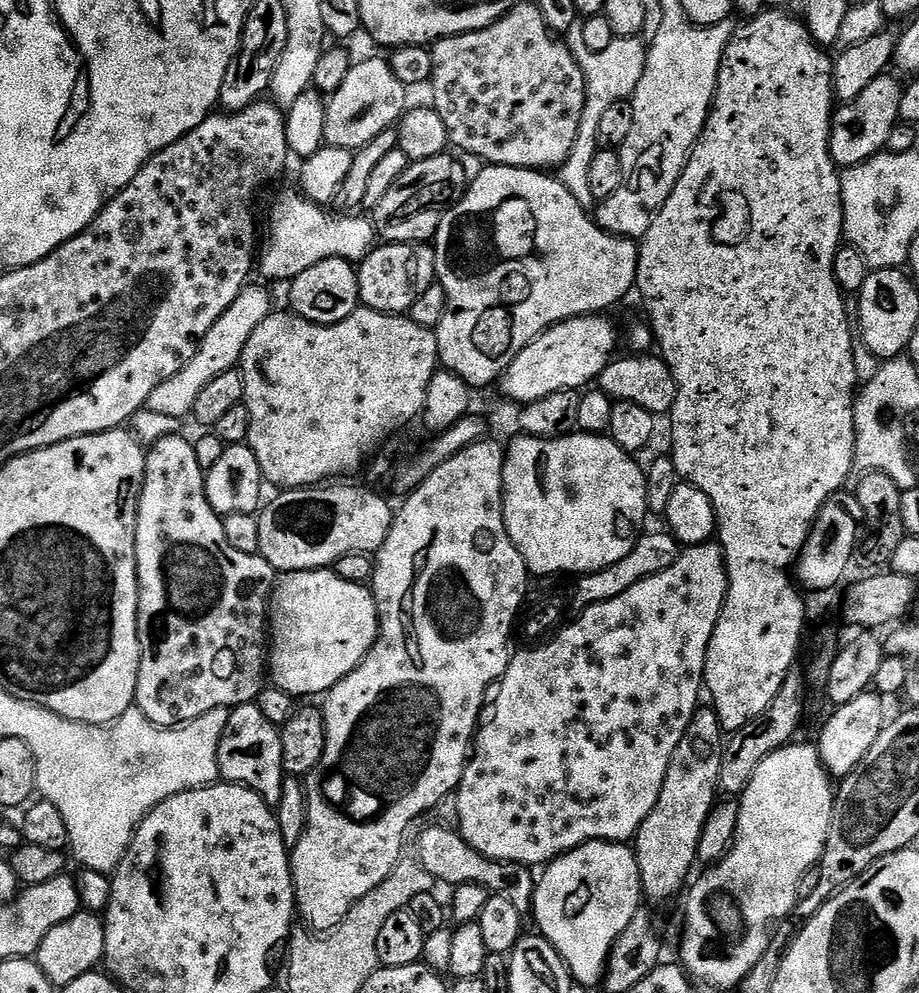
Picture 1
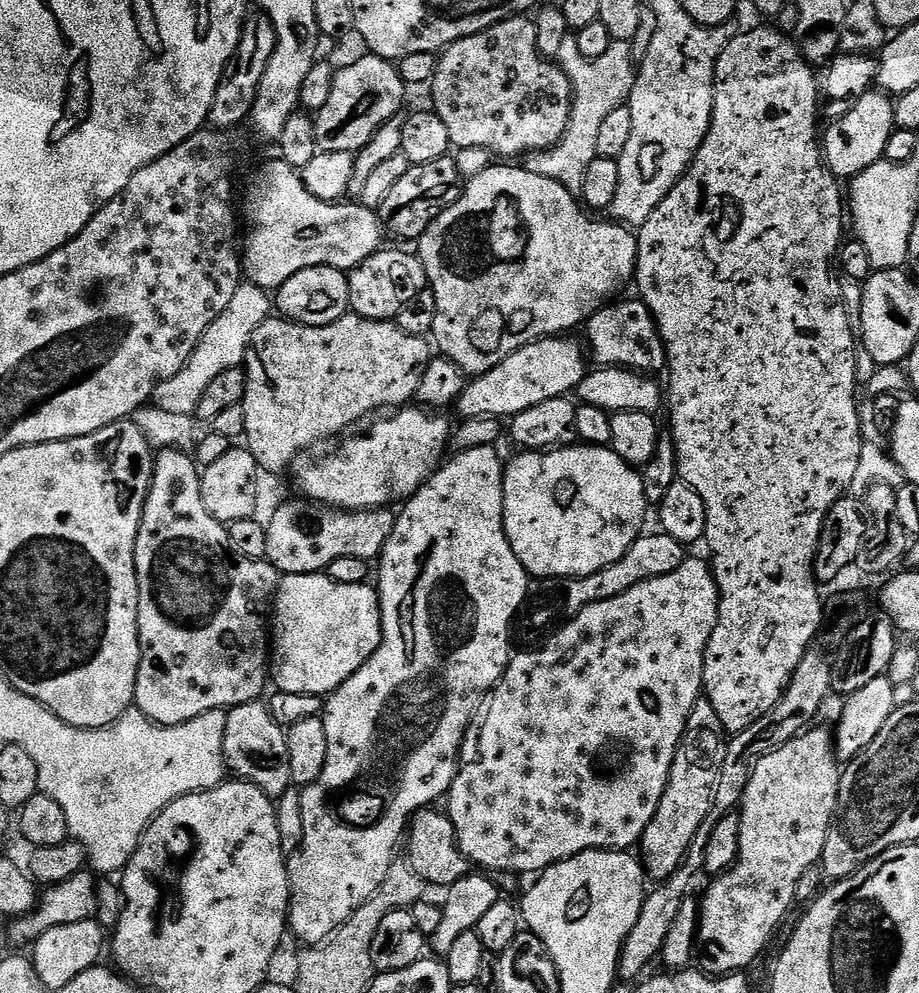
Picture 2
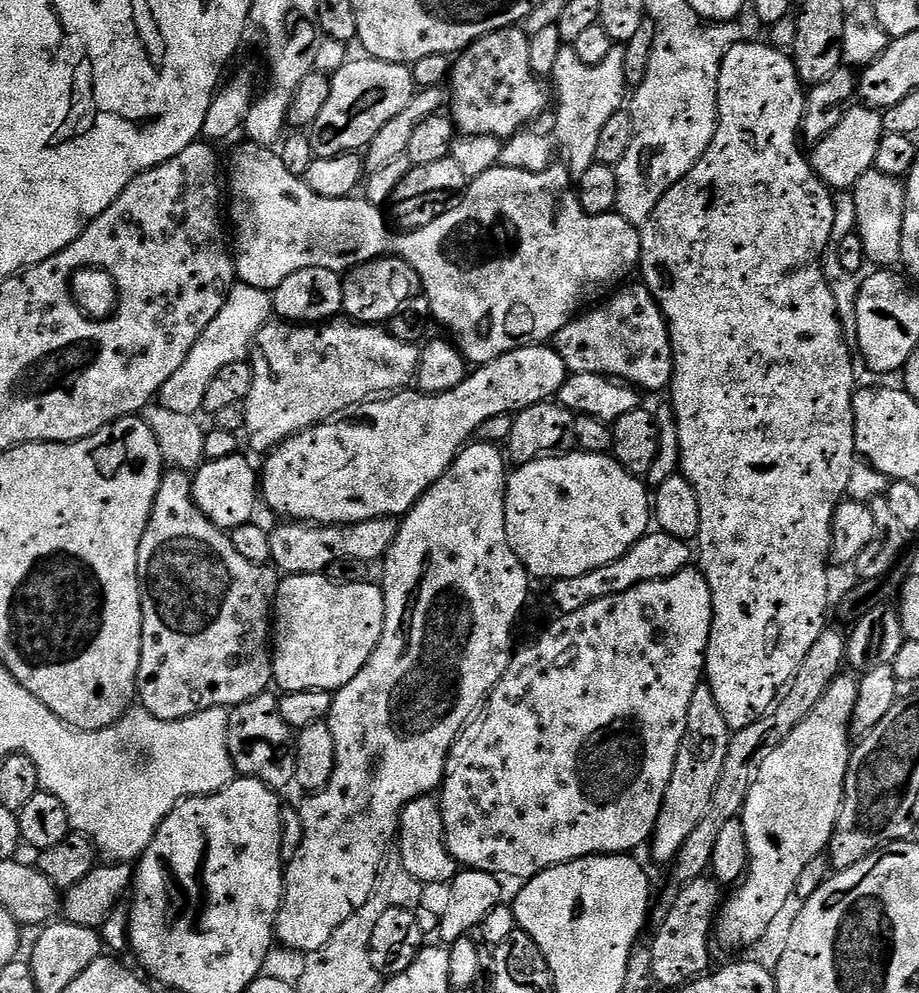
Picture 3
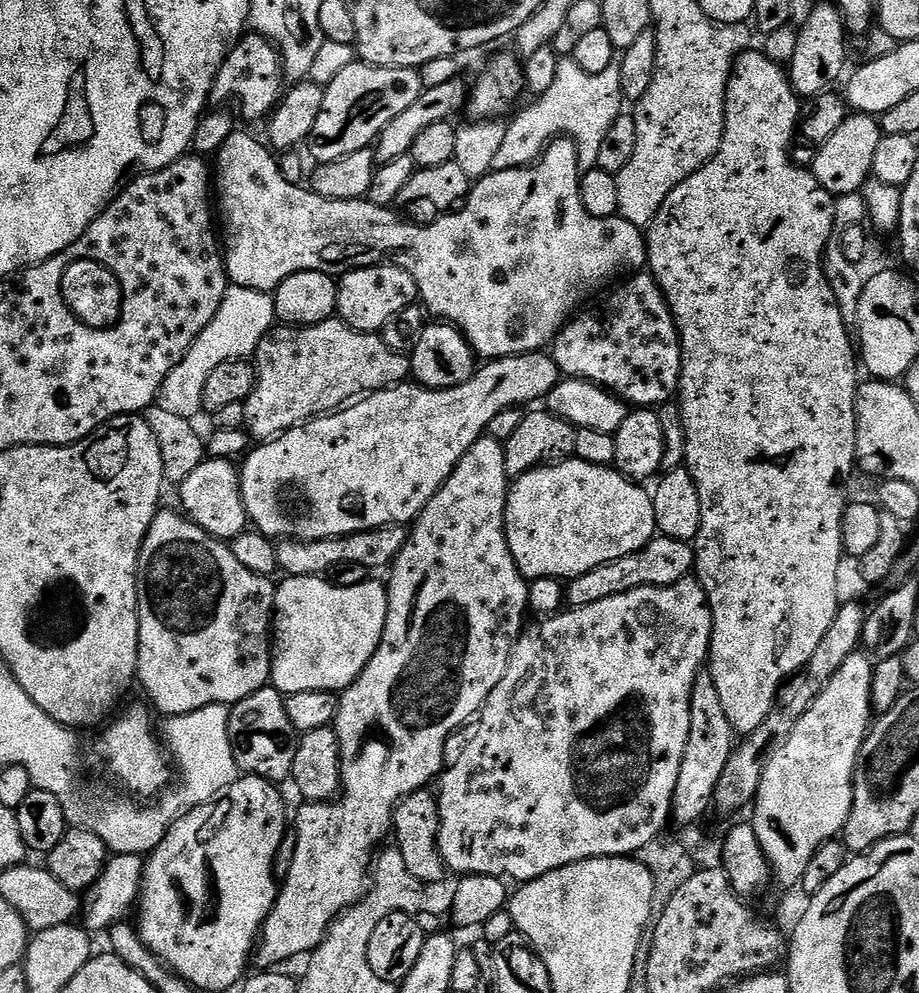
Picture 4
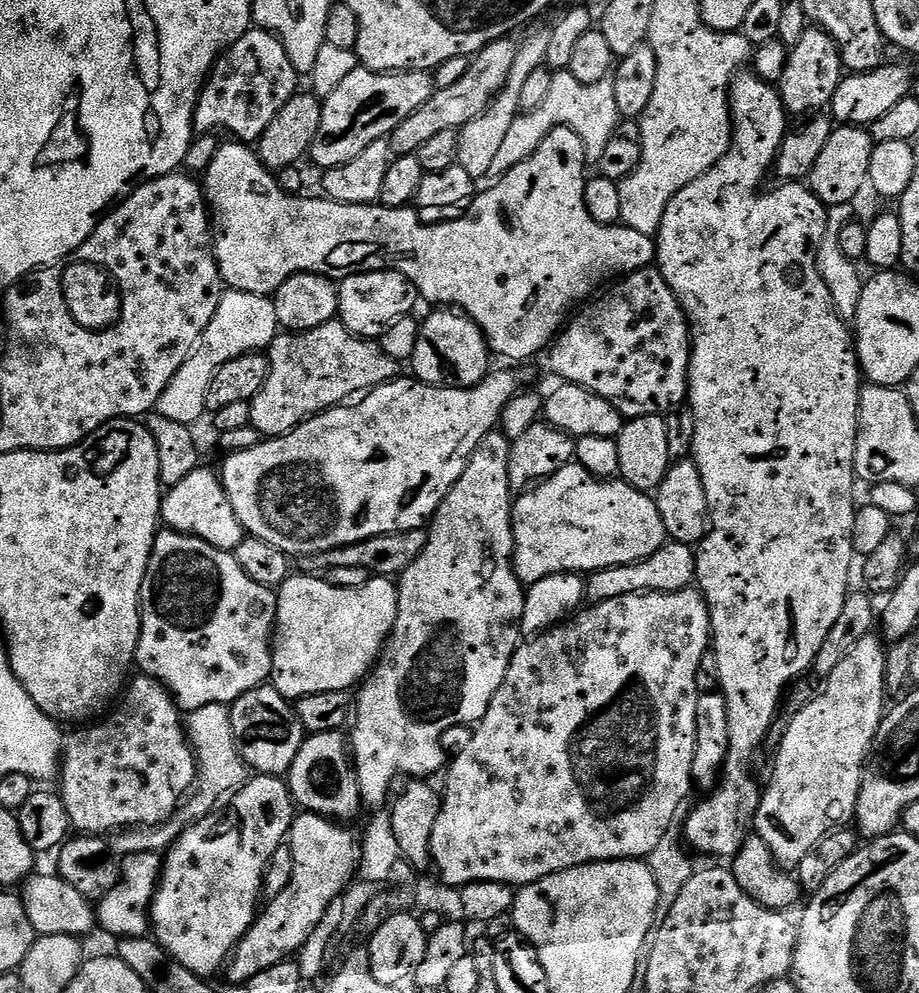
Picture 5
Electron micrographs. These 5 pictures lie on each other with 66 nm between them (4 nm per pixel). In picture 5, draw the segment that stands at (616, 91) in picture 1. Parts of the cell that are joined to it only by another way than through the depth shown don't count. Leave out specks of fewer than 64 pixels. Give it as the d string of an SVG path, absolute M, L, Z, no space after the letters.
M567 70L553 71L550 94L546 94L546 102L542 102L538 110L524 112L516 117L515 122L510 125L507 137L496 151L488 176L499 178L514 170L516 164L521 164L523 160L534 154L534 150L538 150L542 138L546 138L546 134L550 134L550 130L555 128L574 129L578 138L582 138L585 161L598 162L610 142L610 134L614 134L621 119L618 101L614 99L614 86L611 79L587 84L578 82L578 78L574 78L574 74Z

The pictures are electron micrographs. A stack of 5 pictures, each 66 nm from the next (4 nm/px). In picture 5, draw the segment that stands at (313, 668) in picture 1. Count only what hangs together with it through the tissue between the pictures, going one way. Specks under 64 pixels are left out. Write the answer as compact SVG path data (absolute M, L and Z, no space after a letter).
M289 575L276 592L276 626L272 653L271 687L295 702L319 692L355 689L380 659L394 622L398 618L398 588L387 576L373 575L366 586L339 588L316 576Z

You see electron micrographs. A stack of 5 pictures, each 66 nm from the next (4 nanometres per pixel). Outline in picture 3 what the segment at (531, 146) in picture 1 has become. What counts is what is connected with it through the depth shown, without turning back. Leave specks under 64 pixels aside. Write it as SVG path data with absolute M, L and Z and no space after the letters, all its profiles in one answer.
M523 27L503 28L486 34L480 40L475 40L469 48L455 57L452 71L446 81L447 107L450 109L450 117L459 135L493 136L503 142L535 125L532 123L547 110L548 104L550 108L554 96L549 85L548 88L544 85L547 83L542 82L530 64L531 46L529 33Z

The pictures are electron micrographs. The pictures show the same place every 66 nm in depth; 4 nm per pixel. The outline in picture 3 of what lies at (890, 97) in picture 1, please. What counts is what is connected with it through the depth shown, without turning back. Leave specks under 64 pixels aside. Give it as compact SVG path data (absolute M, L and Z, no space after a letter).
M867 106L849 107L848 112L830 130L825 140L815 141L813 152L810 152L812 169L820 175L820 179L833 190L851 190L855 188L862 174L873 171L876 167L878 142L884 137L884 117L875 108Z

